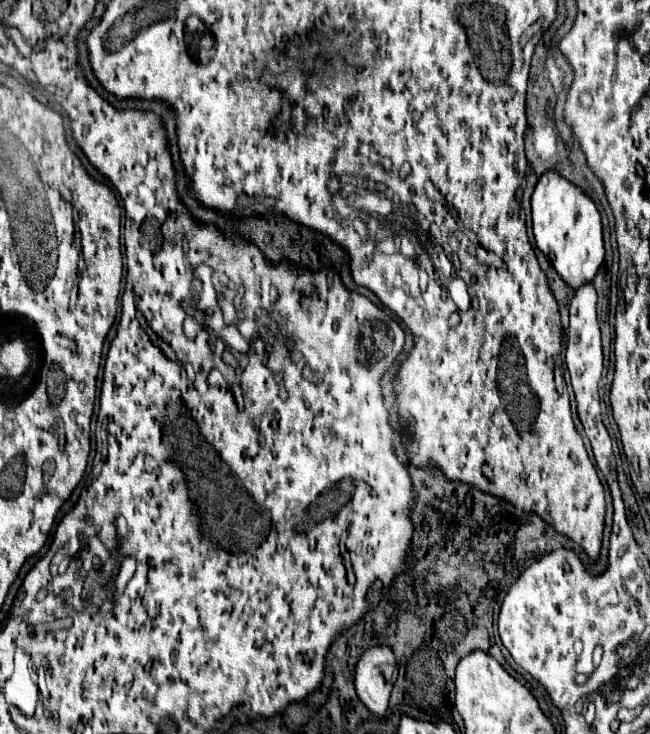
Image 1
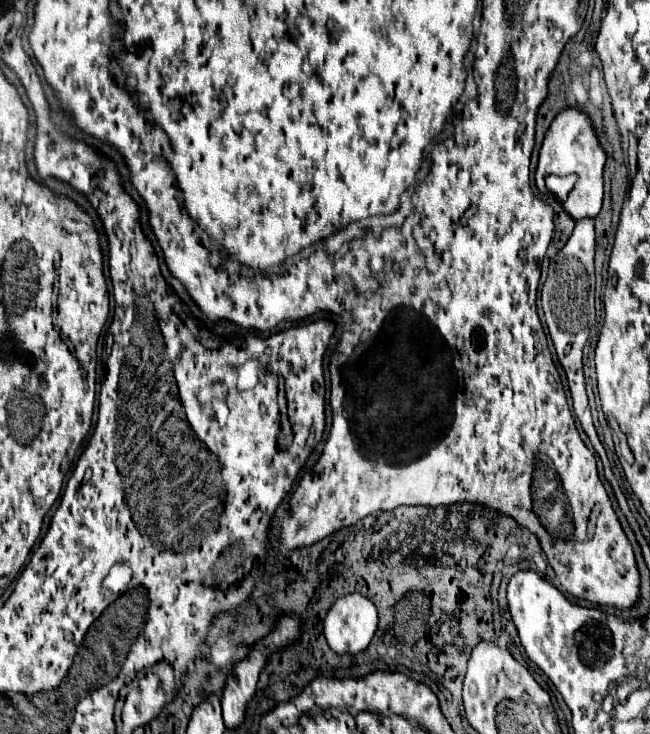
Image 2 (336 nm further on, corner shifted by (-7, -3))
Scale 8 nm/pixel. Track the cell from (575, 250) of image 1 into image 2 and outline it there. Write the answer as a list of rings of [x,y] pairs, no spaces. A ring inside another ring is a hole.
[[[566,109],[562,111],[554,123],[550,125],[542,149],[540,149],[540,161],[536,169],[536,185],[538,189],[544,187],[544,179],[548,175],[576,175],[578,183],[574,191],[570,193],[568,201],[564,203],[564,211],[574,219],[594,219],[600,213],[602,207],[602,197],[604,197],[604,181],[602,181],[602,171],[604,171],[604,161],[606,155],[602,147],[598,145],[598,139],[594,135],[594,129],[584,113],[578,109]]]

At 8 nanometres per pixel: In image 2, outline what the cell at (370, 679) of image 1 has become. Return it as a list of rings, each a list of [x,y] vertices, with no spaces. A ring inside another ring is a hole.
[[[358,593],[338,599],[324,619],[324,635],[332,651],[340,655],[364,653],[378,629],[374,603]]]

